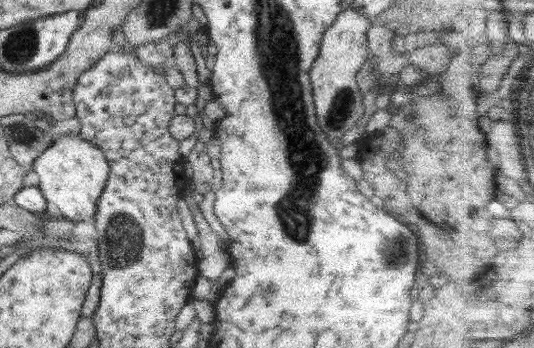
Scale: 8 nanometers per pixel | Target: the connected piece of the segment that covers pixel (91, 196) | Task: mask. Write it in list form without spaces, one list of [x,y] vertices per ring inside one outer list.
[[[79,132],[56,134],[53,144],[35,159],[33,170],[38,174],[38,189],[45,200],[55,204],[64,218],[79,222],[97,214],[97,202],[105,188],[110,166],[103,152],[83,140]]]

